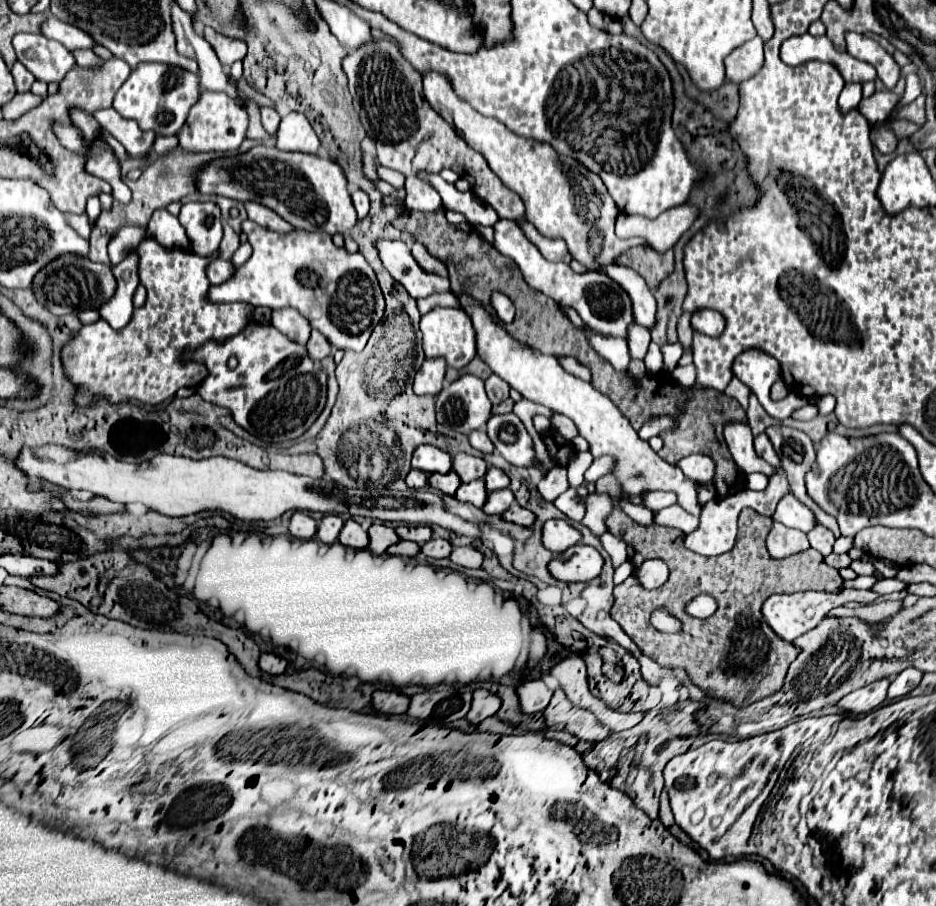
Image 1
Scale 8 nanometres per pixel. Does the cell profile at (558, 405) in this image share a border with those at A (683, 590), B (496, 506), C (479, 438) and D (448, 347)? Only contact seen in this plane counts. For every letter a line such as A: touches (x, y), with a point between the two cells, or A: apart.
A: touches (622, 487)
B: apart
C: apart
D: touches (472, 326)

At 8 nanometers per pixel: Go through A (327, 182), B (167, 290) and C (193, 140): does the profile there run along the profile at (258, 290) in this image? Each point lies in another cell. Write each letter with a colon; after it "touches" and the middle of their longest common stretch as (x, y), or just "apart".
A: touches (314, 231)
B: touches (226, 302)
C: apart

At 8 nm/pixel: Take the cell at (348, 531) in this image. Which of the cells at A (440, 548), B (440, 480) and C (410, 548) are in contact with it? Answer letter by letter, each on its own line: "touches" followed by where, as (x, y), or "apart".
A: apart
B: apart
C: apart

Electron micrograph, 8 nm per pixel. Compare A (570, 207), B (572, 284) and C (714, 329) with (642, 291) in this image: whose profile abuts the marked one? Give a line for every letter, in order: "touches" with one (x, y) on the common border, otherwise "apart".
A: touches (604, 264)
B: touches (618, 284)
C: apart

